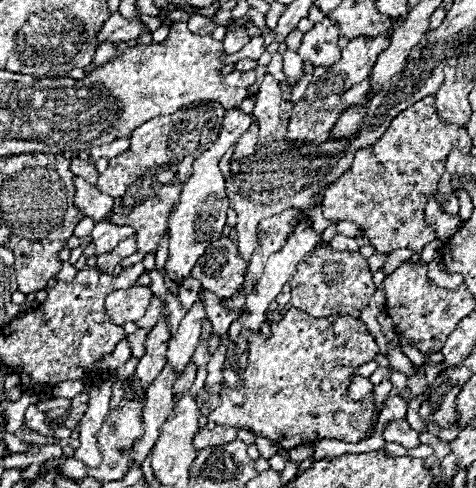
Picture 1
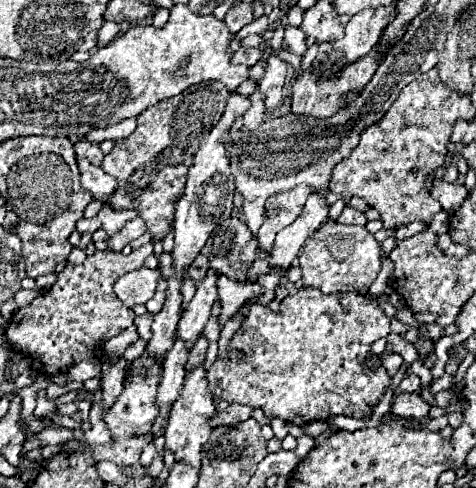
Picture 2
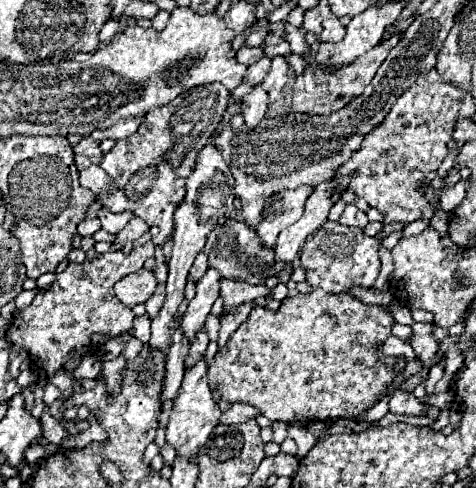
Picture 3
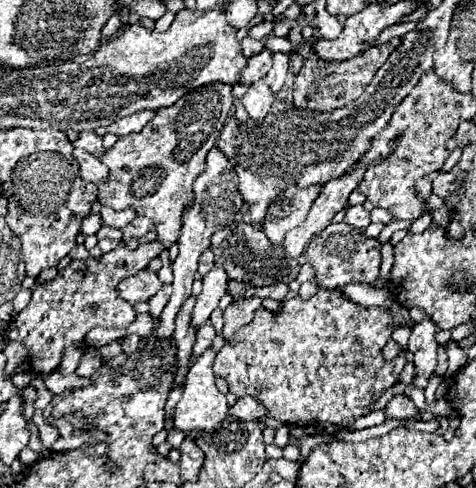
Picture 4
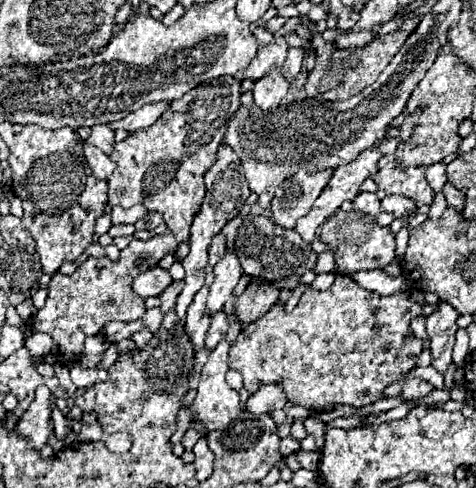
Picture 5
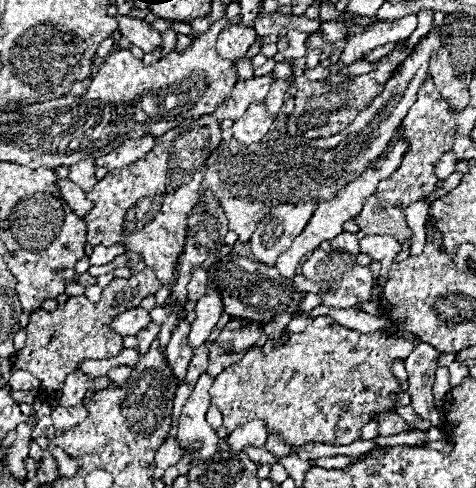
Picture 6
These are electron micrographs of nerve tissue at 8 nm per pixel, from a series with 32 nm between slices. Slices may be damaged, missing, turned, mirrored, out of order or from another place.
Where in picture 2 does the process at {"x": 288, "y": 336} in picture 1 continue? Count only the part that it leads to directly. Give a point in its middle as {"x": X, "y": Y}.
{"x": 306, "y": 364}

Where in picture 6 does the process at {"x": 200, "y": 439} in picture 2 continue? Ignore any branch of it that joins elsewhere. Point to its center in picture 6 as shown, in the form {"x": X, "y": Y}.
{"x": 193, "y": 427}

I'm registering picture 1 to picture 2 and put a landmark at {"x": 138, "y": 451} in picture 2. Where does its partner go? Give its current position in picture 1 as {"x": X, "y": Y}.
{"x": 124, "y": 470}

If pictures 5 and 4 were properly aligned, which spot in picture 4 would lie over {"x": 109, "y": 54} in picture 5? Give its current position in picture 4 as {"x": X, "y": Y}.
{"x": 97, "y": 62}

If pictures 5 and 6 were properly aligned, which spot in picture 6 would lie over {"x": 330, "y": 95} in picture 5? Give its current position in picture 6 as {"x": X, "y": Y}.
{"x": 310, "y": 133}

